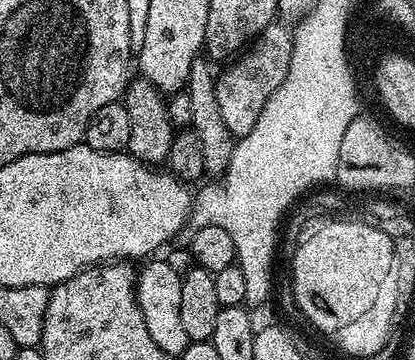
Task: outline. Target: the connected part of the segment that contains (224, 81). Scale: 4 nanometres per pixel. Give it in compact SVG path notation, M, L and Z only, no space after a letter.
M275 22L269 24L259 36L254 37L241 55L231 59L223 72L217 73L216 102L220 102L220 115L224 118L224 126L228 126L228 130L236 138L246 136L248 130L256 126L260 110L264 110L268 98L272 98L272 94L288 74L293 49L294 38L291 29L286 29L281 22Z

